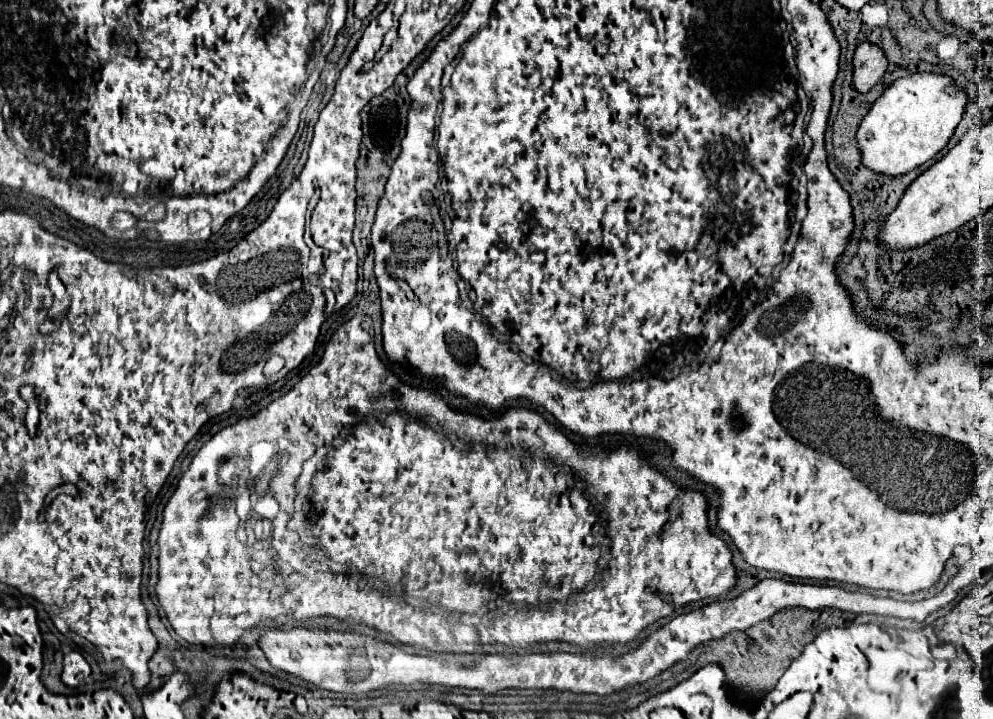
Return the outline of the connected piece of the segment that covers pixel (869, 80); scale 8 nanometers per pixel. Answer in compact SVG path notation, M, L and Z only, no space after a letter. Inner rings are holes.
M872 42L858 44L854 52L854 88L858 92L868 92L876 86L888 70L888 58L884 50Z

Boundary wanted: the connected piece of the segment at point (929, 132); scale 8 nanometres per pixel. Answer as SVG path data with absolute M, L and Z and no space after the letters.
M912 72L894 80L872 104L858 130L862 164L878 174L900 176L934 158L946 148L960 124L968 104L968 94L952 76L934 72Z

